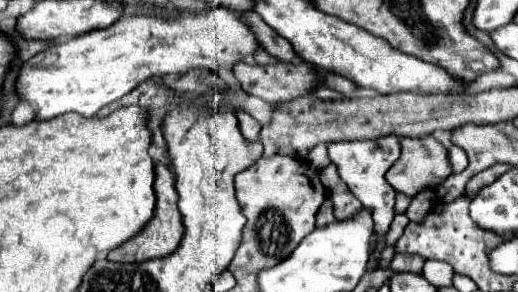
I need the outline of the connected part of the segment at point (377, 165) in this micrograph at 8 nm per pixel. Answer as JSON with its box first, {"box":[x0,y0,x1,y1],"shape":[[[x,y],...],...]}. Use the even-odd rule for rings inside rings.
{"box":[328,136,400,260],"shape":[[[384,136],[378,140],[364,140],[364,142],[332,142],[332,144],[328,144],[328,158],[338,166],[340,178],[348,184],[350,192],[362,202],[362,206],[372,210],[374,230],[378,230],[376,260],[380,260],[382,240],[394,218],[394,202],[396,202],[396,190],[386,182],[384,174],[398,160],[398,156],[400,156],[398,136]]]}

